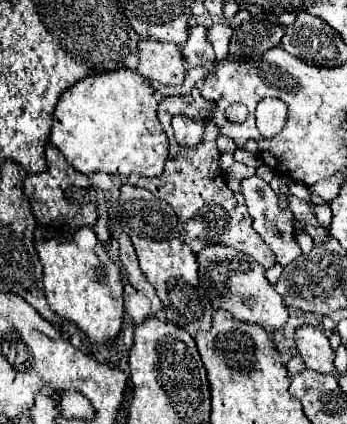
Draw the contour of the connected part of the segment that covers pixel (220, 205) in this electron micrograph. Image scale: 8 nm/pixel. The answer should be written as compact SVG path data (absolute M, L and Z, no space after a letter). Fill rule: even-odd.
M193 88L187 96L169 96L159 104L159 120L163 124L163 130L169 136L169 158L165 162L165 172L159 178L139 178L139 186L153 192L157 198L165 200L177 214L179 218L179 230L185 240L185 244L197 254L205 246L221 244L221 246L231 246L239 252L245 252L253 256L265 270L269 270L275 264L275 256L265 246L261 236L251 226L251 216L247 212L247 206L237 204L233 190L225 182L225 174L219 168L219 150L217 150L217 138L219 138L219 128L215 120L211 118L213 114L213 100L207 100L201 96L199 88ZM175 114L185 114L197 122L205 124L205 134L201 144L193 148L181 148L173 138L171 138L171 116Z

